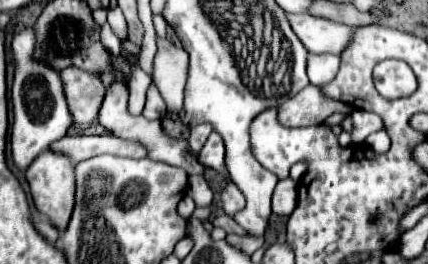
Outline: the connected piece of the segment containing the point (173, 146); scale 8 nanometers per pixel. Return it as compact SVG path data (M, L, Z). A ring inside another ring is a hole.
M115 84L115 88L105 88L105 98L103 104L99 108L99 124L113 136L119 136L123 140L133 140L133 142L143 142L143 148L147 148L147 158L153 160L161 160L167 162L171 166L179 166L187 172L188 176L191 175L204 175L203 166L199 164L198 160L188 142L183 140L171 140L169 136L163 136L163 128L159 120L145 120L143 116L133 116L127 110L127 96L129 90L123 88L123 84Z

